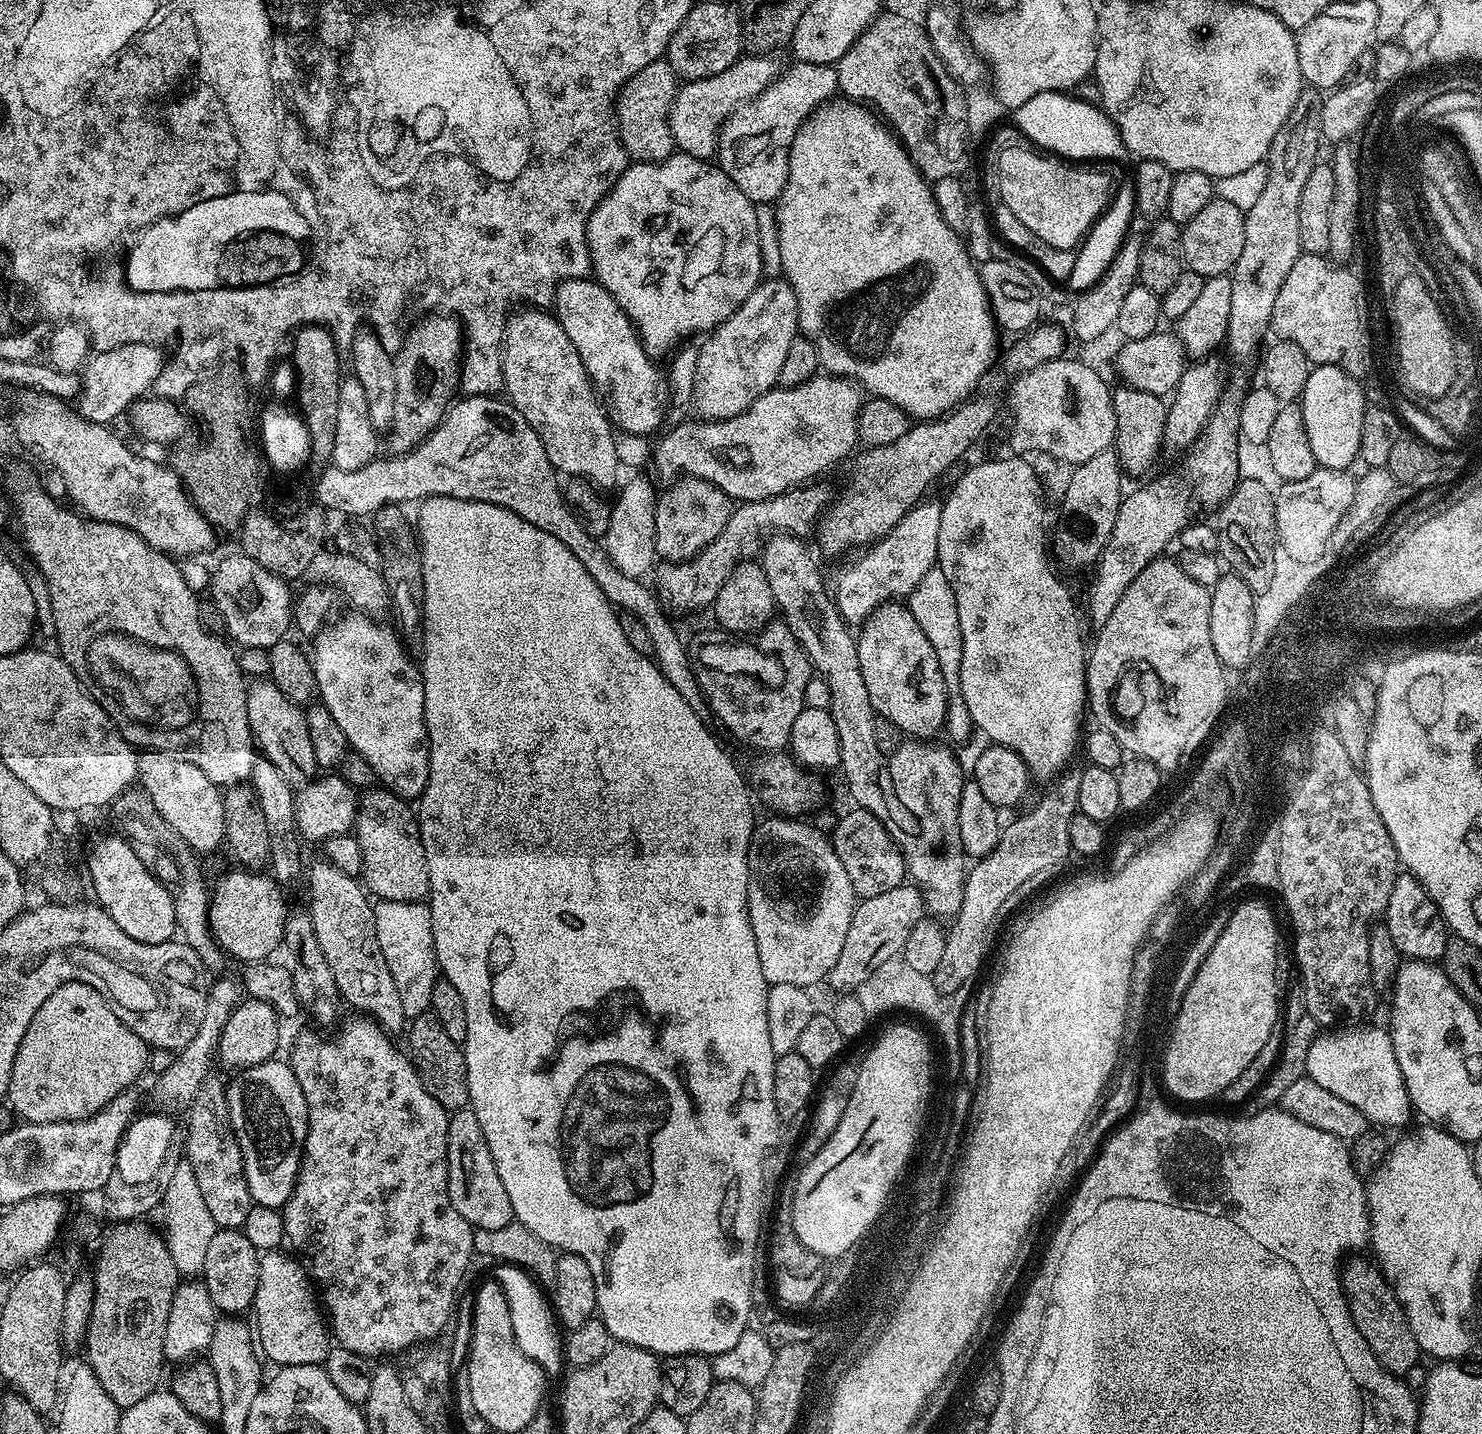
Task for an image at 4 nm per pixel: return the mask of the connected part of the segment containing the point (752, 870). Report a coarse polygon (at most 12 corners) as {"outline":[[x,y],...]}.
{"outline":[[800,818],[755,825],[748,913],[769,985],[811,989],[858,897]]}

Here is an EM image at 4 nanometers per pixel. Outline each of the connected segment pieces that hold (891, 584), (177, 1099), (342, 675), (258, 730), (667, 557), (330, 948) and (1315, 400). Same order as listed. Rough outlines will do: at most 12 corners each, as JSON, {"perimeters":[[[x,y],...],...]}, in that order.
{"perimeters":[[[920,501],[833,570],[847,625],[935,567],[941,510]],[[232,980],[211,985],[198,1034],[159,1073],[161,1113],[183,1113],[210,1075],[222,1030],[242,999]],[[329,623],[319,699],[377,781],[428,784],[424,678],[395,627]],[[271,679],[247,687],[259,751],[296,788],[318,769],[303,709]],[[690,475],[658,496],[657,557],[693,560],[726,526],[728,496]],[[324,858],[306,911],[341,1001],[403,1033],[406,1019],[357,877]],[[1315,365],[1298,403],[1319,467],[1357,463],[1365,385]]]}

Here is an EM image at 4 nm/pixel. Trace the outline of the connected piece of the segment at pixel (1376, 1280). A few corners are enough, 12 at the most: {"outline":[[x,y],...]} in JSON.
{"outline":[[1371,1259],[1340,1273],[1354,1326],[1391,1376],[1422,1360],[1402,1302]]}

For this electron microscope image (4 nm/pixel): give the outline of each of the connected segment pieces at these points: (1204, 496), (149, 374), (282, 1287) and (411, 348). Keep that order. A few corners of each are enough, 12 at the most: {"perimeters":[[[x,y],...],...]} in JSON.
{"perimeters":[[[1221,399],[1186,452],[1198,507],[1219,509],[1240,476],[1240,401]],[[155,344],[96,352],[82,368],[78,411],[111,425],[153,387]],[[260,1256],[258,1348],[276,1366],[323,1365],[330,1332],[305,1265]],[[425,315],[394,356],[389,453],[412,451],[448,415],[464,337]]]}

